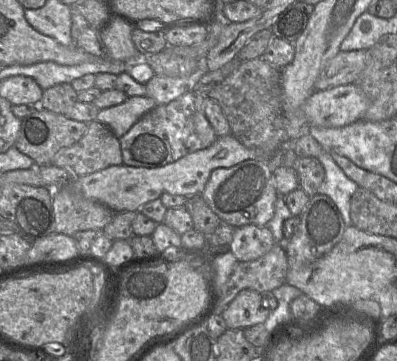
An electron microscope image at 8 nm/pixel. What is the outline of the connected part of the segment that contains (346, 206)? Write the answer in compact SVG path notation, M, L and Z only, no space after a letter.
M323 150L317 158L325 171L317 193L329 196L338 207L346 226L352 225L351 197L358 189L358 184L347 177L328 152Z

